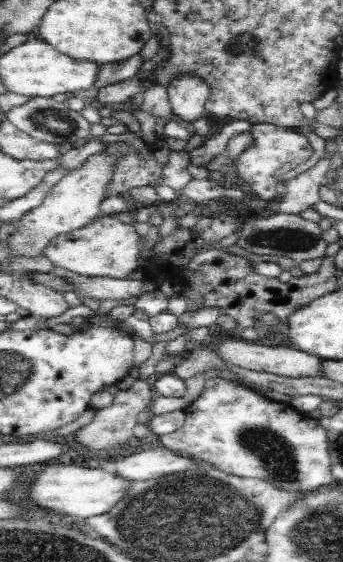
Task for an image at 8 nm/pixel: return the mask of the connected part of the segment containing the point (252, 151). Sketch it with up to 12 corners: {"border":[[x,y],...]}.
{"border":[[252,124],[253,141],[234,161],[260,200],[278,177],[310,157],[296,129]]}

